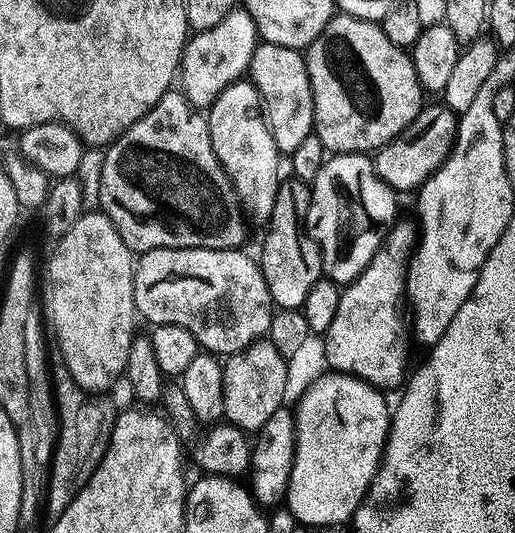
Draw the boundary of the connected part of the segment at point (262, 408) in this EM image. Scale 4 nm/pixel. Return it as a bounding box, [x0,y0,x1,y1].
[220,338,287,434]

